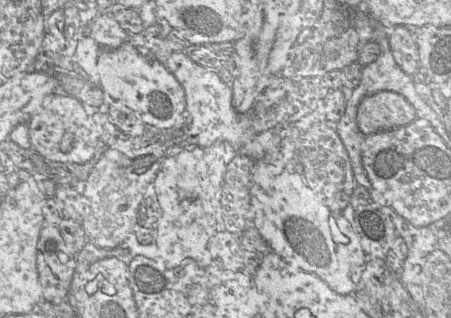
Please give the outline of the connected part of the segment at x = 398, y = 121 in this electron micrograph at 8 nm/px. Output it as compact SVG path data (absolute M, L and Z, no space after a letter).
M391 91L366 96L357 110L358 127L366 136L405 126L415 119L414 106L401 94Z

